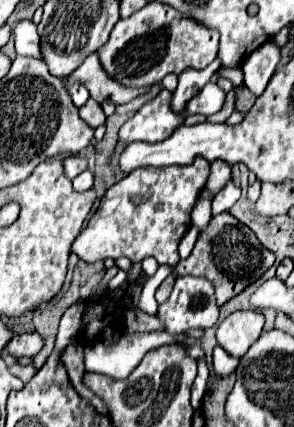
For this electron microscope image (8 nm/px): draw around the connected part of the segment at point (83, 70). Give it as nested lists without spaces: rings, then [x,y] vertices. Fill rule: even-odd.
[[[95,54],[87,56],[85,62],[67,78],[71,82],[83,82],[87,84],[90,96],[98,103],[102,104],[105,100],[110,100],[115,106],[123,105],[141,96],[147,94],[151,88],[125,88],[113,78],[107,76],[107,72],[101,68],[101,62]]]

